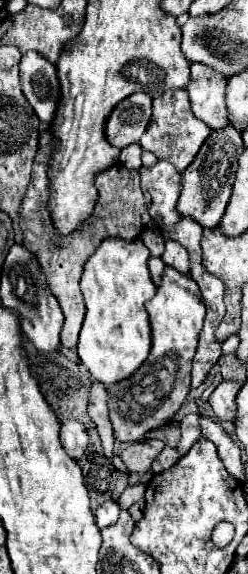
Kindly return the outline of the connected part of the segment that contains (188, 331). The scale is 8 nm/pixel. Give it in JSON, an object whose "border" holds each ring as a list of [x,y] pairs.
{"border":[[[165,267],[157,295],[145,305],[153,331],[151,353],[139,371],[107,389],[115,439],[121,443],[139,441],[151,429],[169,423],[171,417],[179,411],[191,389],[193,355],[197,351],[197,339],[205,319],[201,289],[197,283],[193,283],[191,275],[181,275],[179,271],[173,271],[173,267]]]}

